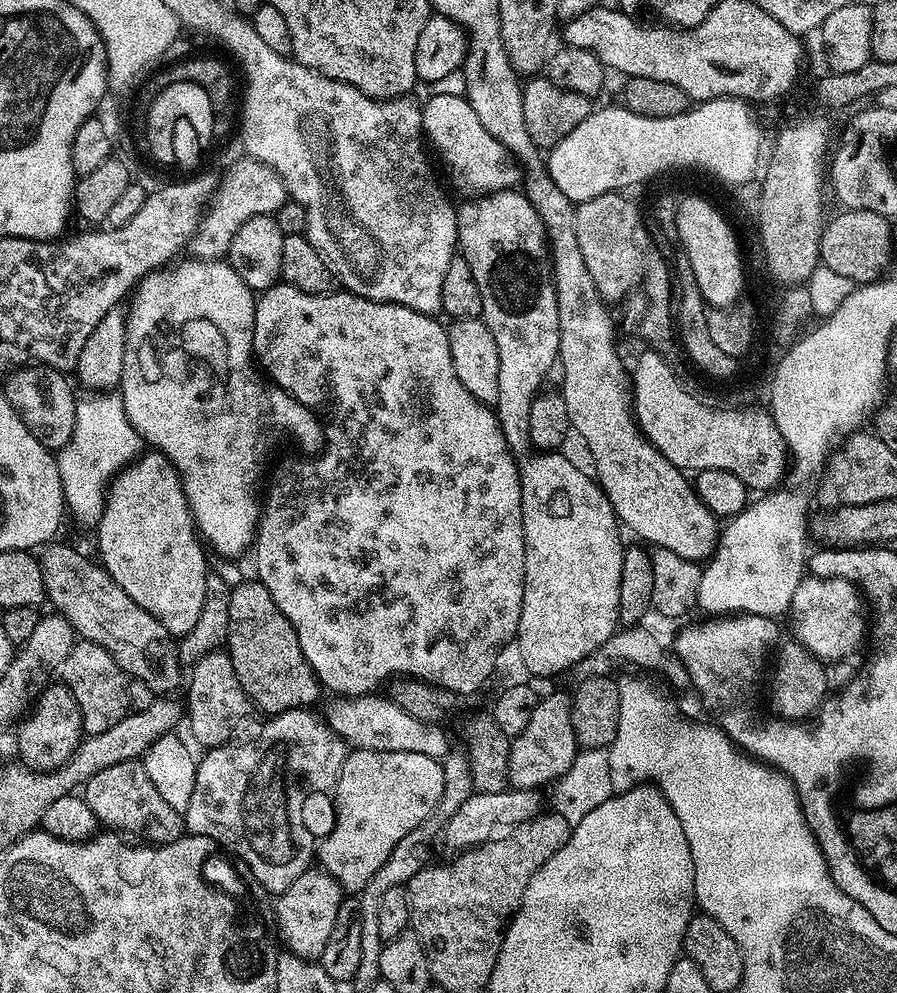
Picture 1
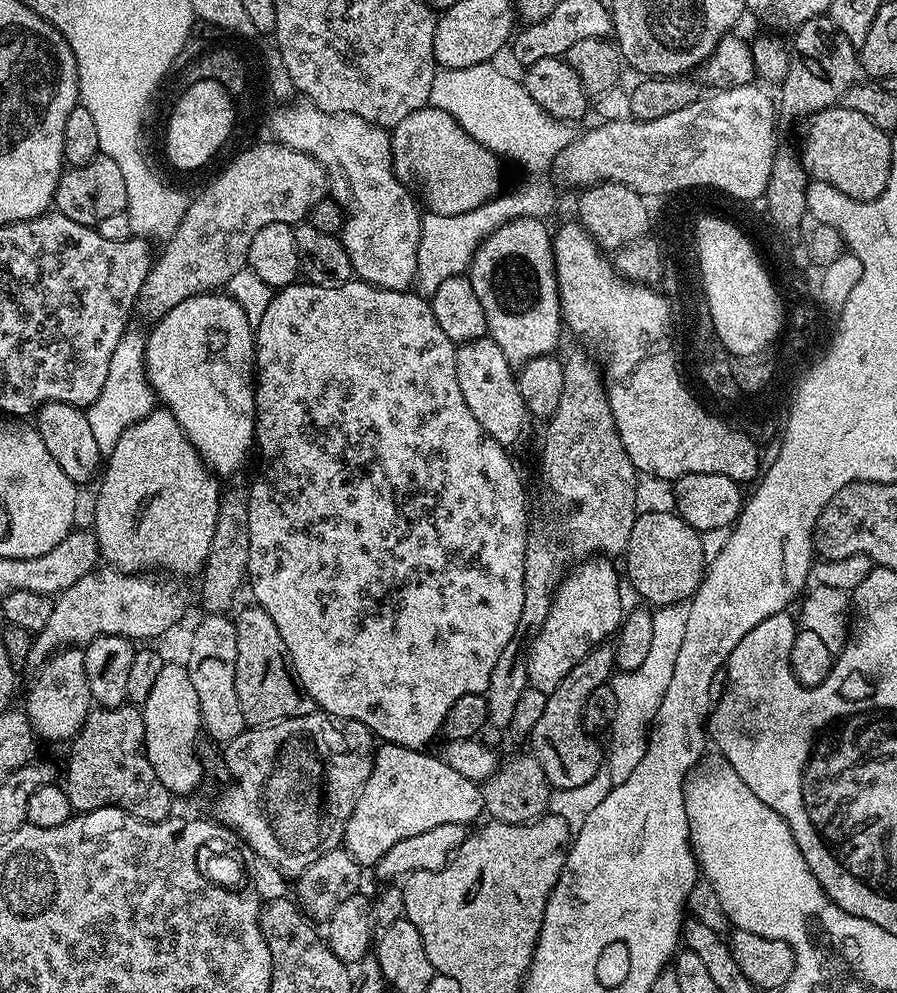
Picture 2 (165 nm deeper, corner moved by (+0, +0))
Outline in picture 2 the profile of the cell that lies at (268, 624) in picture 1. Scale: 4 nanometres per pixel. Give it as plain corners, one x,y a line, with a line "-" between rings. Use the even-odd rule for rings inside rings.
259,606
251,607
242,609
234,616
238,642
236,689
245,725
273,724
275,720
288,720
291,716
305,716
317,711
310,694
296,679
286,642
282,642
282,634
278,634
274,618
270,618
270,614

